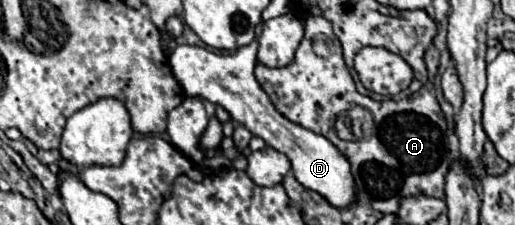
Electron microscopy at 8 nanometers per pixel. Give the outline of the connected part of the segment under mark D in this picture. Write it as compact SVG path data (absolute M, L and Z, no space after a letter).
M257 41L243 49L237 49L231 55L215 55L203 47L177 45L169 55L169 65L175 79L189 97L201 97L209 103L221 105L235 123L247 127L255 137L261 137L267 145L283 153L291 161L291 171L295 179L303 187L323 193L323 197L327 197L327 201L331 201L331 205L339 209L351 205L355 201L355 187L351 181L349 161L337 151L337 147L329 139L287 121L271 105L271 99L261 89L253 73L257 63L255 55Z

